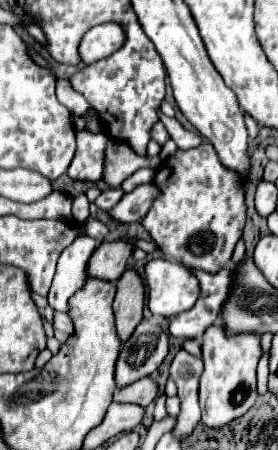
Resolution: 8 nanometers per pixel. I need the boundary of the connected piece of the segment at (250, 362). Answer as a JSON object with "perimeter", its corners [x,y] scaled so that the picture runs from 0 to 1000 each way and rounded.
{"perimeter":[[[763,722],[734,740],[727,798],[734,829],[719,838],[719,904],[727,940],[741,949],[784,953],[871,927],[921,891],[921,811],[935,798],[935,749],[928,744],[842,744],[813,749],[799,722]]]}

